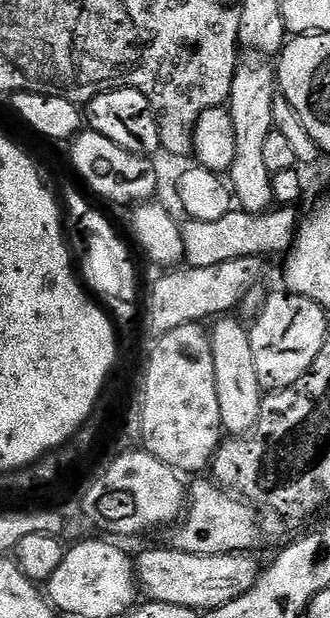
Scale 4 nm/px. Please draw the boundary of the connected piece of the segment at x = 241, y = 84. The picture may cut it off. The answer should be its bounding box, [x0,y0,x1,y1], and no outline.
[228,55,276,213]

